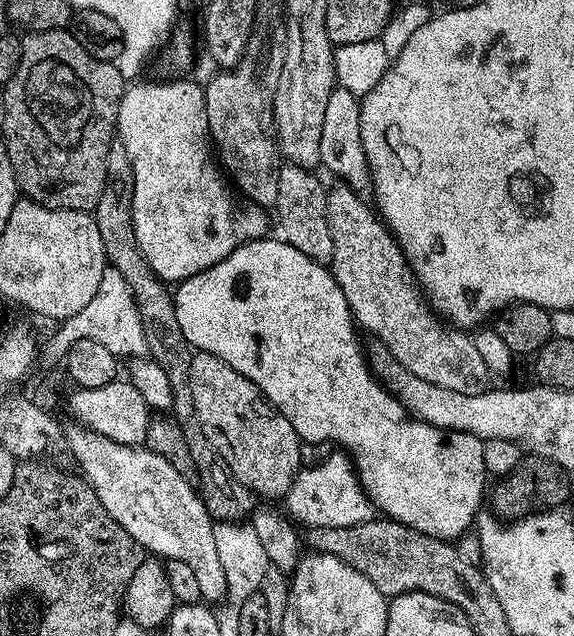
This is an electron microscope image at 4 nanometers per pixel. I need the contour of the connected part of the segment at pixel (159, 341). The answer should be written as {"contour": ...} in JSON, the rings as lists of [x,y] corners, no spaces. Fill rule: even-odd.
{"contour":[[[119,137],[112,140],[110,153],[106,157],[106,185],[102,189],[102,197],[98,197],[98,205],[94,218],[98,225],[98,233],[102,233],[102,245],[107,262],[116,267],[126,285],[132,291],[133,299],[144,322],[147,354],[166,373],[172,386],[172,410],[177,423],[180,424],[186,445],[190,445],[192,459],[196,463],[198,494],[204,500],[204,505],[213,520],[234,523],[244,521],[254,510],[254,496],[241,483],[237,483],[228,474],[223,462],[214,458],[214,452],[209,447],[202,433],[202,425],[198,425],[198,417],[194,413],[194,397],[190,393],[188,378],[190,377],[190,361],[194,351],[182,337],[182,329],[178,329],[176,320],[176,305],[171,290],[148,268],[144,255],[136,247],[136,234],[132,224],[134,209],[134,169],[130,157],[126,153],[126,145],[122,145]]]}

